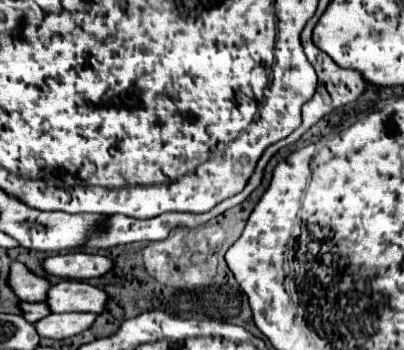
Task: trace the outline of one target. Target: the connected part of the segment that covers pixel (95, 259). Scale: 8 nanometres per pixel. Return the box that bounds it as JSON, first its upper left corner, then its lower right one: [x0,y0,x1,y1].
[42,252,112,280]

